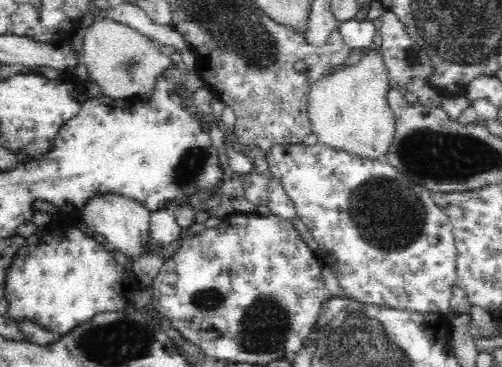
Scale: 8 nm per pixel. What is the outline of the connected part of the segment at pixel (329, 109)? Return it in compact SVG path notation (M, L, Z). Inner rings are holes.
M367 49L362 52L361 59L357 63L335 68L334 71L328 72L327 76L315 82L309 89L306 99L308 125L310 131L317 136L317 143L369 160L384 159L396 132L394 113L386 99L386 88L389 87L388 76L383 57L375 49Z

